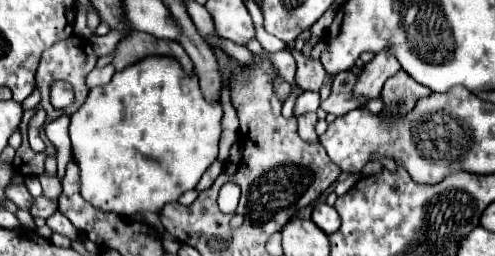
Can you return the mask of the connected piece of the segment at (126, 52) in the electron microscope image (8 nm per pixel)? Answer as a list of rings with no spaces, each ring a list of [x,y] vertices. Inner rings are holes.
[[[132,31],[128,37],[124,37],[116,51],[114,51],[114,59],[112,65],[116,67],[116,71],[122,71],[124,67],[148,57],[148,55],[168,55],[174,57],[190,75],[196,75],[192,61],[188,59],[186,51],[182,49],[180,43],[174,41],[166,41],[166,39],[156,39],[154,35],[142,33],[142,31]]]

